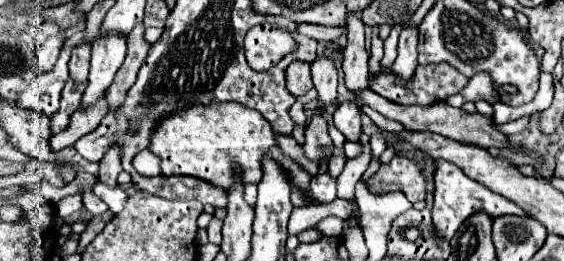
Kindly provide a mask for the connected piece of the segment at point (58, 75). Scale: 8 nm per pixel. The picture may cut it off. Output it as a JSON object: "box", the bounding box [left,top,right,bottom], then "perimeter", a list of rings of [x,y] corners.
{"box":[17,30,87,116],"perimeter":[[[79,30],[71,38],[65,40],[65,44],[61,48],[61,56],[59,56],[57,64],[53,66],[53,70],[47,72],[47,74],[41,74],[41,78],[19,96],[17,106],[33,108],[37,112],[43,112],[45,116],[53,114],[59,108],[61,90],[63,90],[65,82],[69,80],[67,64],[69,64],[69,58],[71,58],[71,50],[77,44],[85,42],[85,34],[87,34],[85,30]]]}

